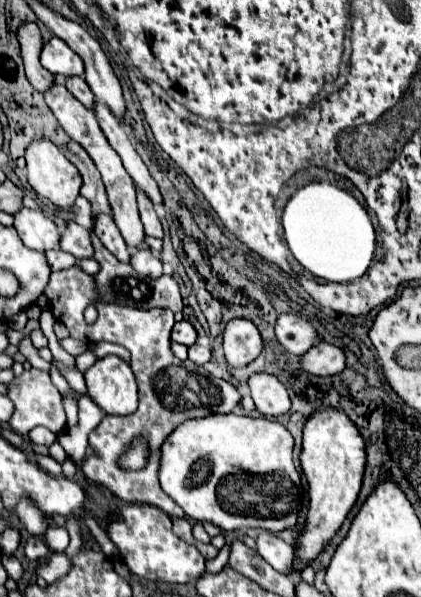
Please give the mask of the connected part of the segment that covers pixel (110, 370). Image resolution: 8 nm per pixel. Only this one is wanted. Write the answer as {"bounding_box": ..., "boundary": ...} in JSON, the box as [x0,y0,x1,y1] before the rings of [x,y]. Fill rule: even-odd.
{"bounding_box":[86,357,138,415],"boundary":[[[120,357],[98,359],[86,373],[88,397],[106,415],[132,415],[138,409],[138,387],[128,363]]]}

